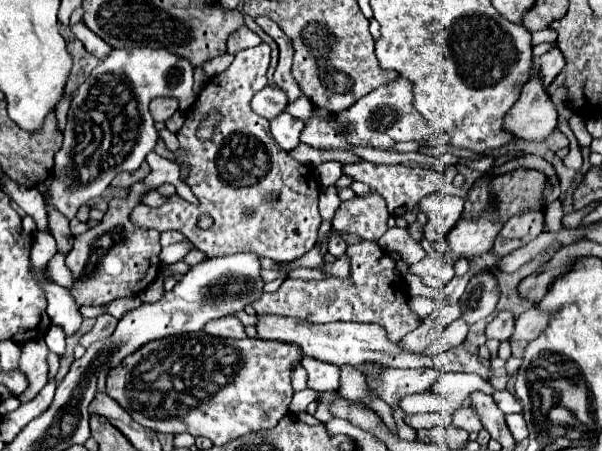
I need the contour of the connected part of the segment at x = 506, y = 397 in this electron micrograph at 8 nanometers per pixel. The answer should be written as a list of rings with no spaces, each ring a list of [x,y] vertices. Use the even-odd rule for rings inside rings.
[[[495,391],[493,393],[493,399],[497,403],[497,407],[503,411],[503,413],[521,413],[521,403],[507,391]]]

